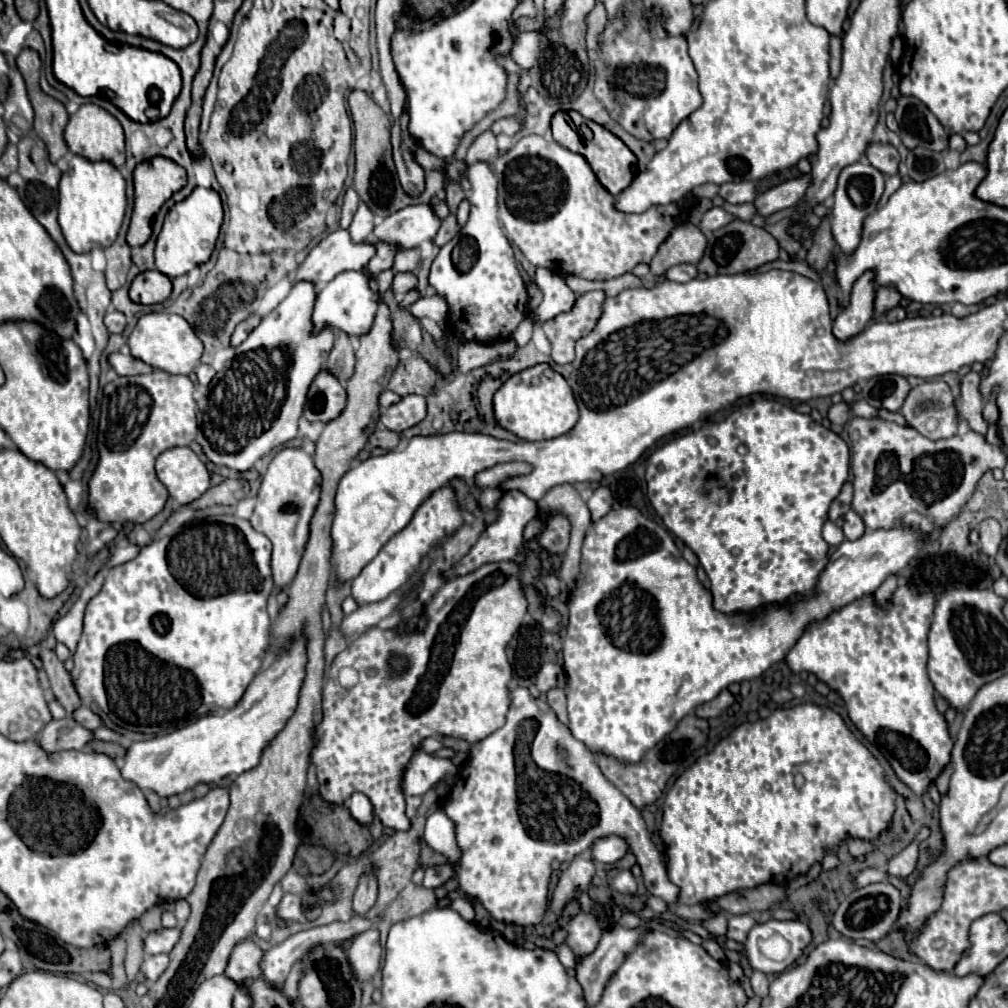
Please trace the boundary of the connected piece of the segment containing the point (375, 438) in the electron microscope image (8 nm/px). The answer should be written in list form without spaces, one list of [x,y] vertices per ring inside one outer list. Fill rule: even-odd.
[[[376,429],[368,439],[368,443],[372,447],[382,447],[382,449],[388,449],[388,451],[396,449],[398,441],[400,441],[400,435],[394,433],[394,431],[388,431],[388,429]]]

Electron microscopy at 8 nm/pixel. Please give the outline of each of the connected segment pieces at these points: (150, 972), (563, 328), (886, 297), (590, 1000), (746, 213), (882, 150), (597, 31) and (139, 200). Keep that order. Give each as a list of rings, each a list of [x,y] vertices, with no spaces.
[[[152,955],[144,959],[140,973],[144,975],[146,981],[154,983],[162,975],[162,971],[166,971],[166,967],[168,967],[168,955]]]
[[[604,291],[576,295],[576,303],[568,313],[562,313],[542,325],[546,337],[552,343],[552,359],[558,365],[574,361],[574,343],[594,329],[598,315],[602,315],[604,299]]]
[[[878,287],[874,295],[874,319],[880,321],[880,315],[886,315],[886,311],[898,307],[902,295],[894,287]]]
[[[612,925],[602,933],[594,955],[586,955],[576,965],[576,981],[584,989],[586,1007],[594,1007],[602,999],[602,991],[610,981],[610,975],[624,963],[626,955],[638,945],[642,939],[642,929],[624,929],[620,925]]]
[[[724,203],[722,205],[726,211],[730,211],[730,213],[734,213],[738,219],[744,219],[744,221],[748,221],[754,213],[756,213],[756,209],[754,209],[754,205],[752,203],[744,203],[744,205],[732,205],[732,203]]]
[[[870,143],[866,149],[866,157],[872,167],[876,167],[884,175],[898,175],[900,155],[892,145],[876,145]]]
[[[596,3],[596,7],[592,9],[592,13],[586,17],[586,25],[588,25],[588,33],[586,33],[586,43],[590,51],[598,49],[600,43],[600,35],[602,35],[602,27],[606,27],[606,11],[602,3]]]
[[[154,157],[154,159],[148,159],[148,161],[136,165],[136,169],[134,169],[134,211],[132,211],[128,237],[126,237],[130,247],[142,247],[150,239],[152,221],[154,221],[156,213],[160,211],[164,201],[168,201],[172,197],[172,193],[180,191],[184,185],[186,185],[186,171],[166,157]]]

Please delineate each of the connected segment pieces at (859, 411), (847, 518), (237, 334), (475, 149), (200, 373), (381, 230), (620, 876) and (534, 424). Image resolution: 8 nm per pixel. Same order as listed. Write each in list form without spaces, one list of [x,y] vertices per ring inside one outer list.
[[[858,401],[856,405],[854,405],[854,415],[858,415],[858,417],[866,417],[866,419],[870,419],[870,417],[878,417],[878,411],[872,407],[872,405],[868,405],[866,401]]]
[[[850,509],[842,519],[842,531],[846,539],[860,539],[864,535],[864,521]]]
[[[256,315],[248,317],[246,321],[242,321],[242,323],[236,327],[236,331],[234,331],[232,339],[230,339],[230,345],[232,345],[232,347],[238,347],[238,345],[252,333],[252,329],[254,329],[258,323],[260,323],[260,319],[258,319]]]
[[[488,130],[480,135],[480,137],[474,141],[474,145],[468,149],[466,163],[490,160],[495,157],[497,152],[497,137],[492,131]]]
[[[198,365],[198,367],[196,367],[196,377],[198,377],[198,383],[200,383],[200,385],[208,385],[208,383],[212,381],[214,373],[216,373],[216,371],[214,371],[210,365]]]
[[[410,205],[374,227],[378,241],[396,245],[398,249],[414,249],[422,241],[432,241],[440,227],[440,219],[428,205]]]
[[[620,871],[614,875],[610,887],[618,893],[624,893],[624,895],[636,895],[636,879],[632,877],[630,871]]]
[[[536,365],[512,375],[494,395],[496,423],[520,437],[522,441],[544,441],[568,433],[578,421],[578,405],[566,379],[550,369],[550,365]]]

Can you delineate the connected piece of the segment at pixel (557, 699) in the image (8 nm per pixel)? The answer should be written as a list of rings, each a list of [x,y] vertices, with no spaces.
[[[550,689],[546,693],[546,701],[548,701],[550,709],[554,709],[558,721],[566,725],[568,717],[566,717],[566,695],[564,695],[564,689]]]

